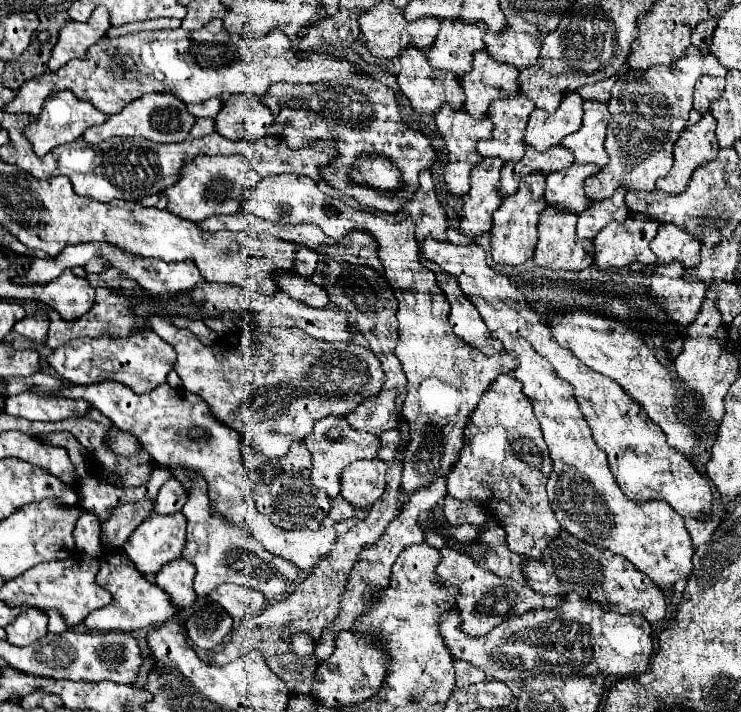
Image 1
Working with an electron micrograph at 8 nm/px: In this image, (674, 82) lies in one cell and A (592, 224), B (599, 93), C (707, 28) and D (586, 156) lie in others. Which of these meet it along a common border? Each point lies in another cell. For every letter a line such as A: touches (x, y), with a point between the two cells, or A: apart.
A: touches (613, 193)
B: touches (612, 87)
C: touches (699, 48)
D: touches (605, 137)

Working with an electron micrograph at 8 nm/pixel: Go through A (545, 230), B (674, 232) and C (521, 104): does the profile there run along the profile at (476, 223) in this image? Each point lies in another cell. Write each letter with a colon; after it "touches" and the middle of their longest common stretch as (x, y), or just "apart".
A: apart
B: apart
C: touches (495, 157)

